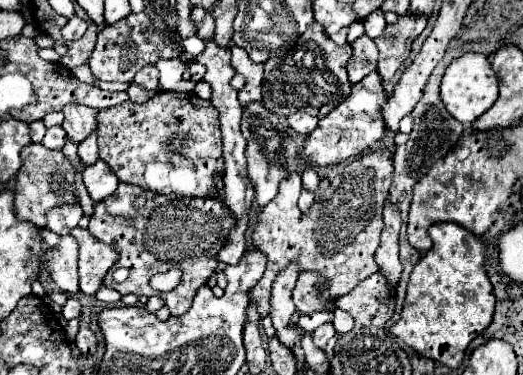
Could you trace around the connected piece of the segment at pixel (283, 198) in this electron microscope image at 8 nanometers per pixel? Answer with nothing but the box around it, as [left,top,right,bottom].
[249,149,393,317]

